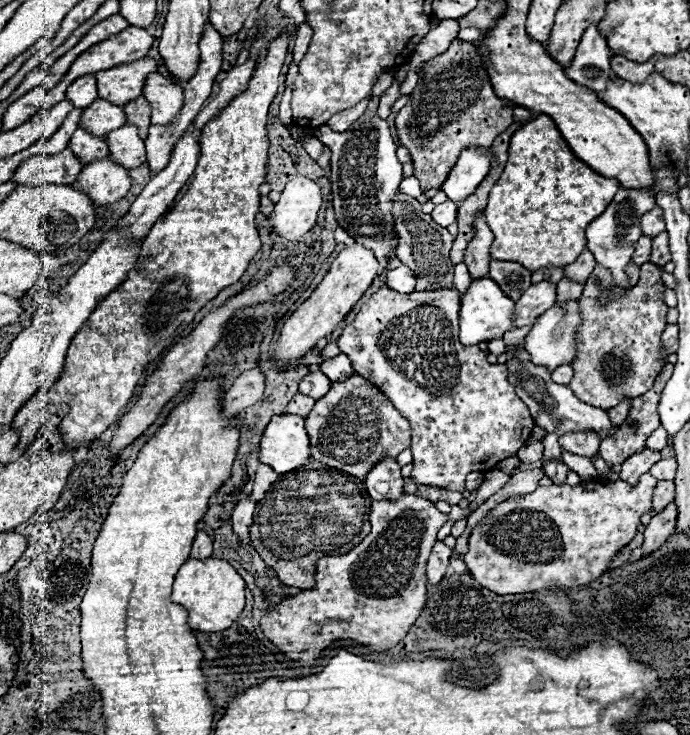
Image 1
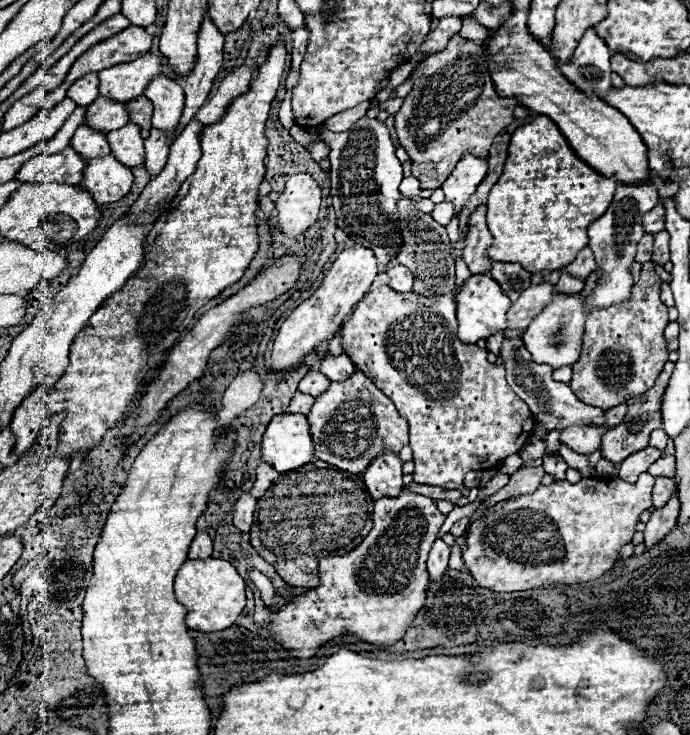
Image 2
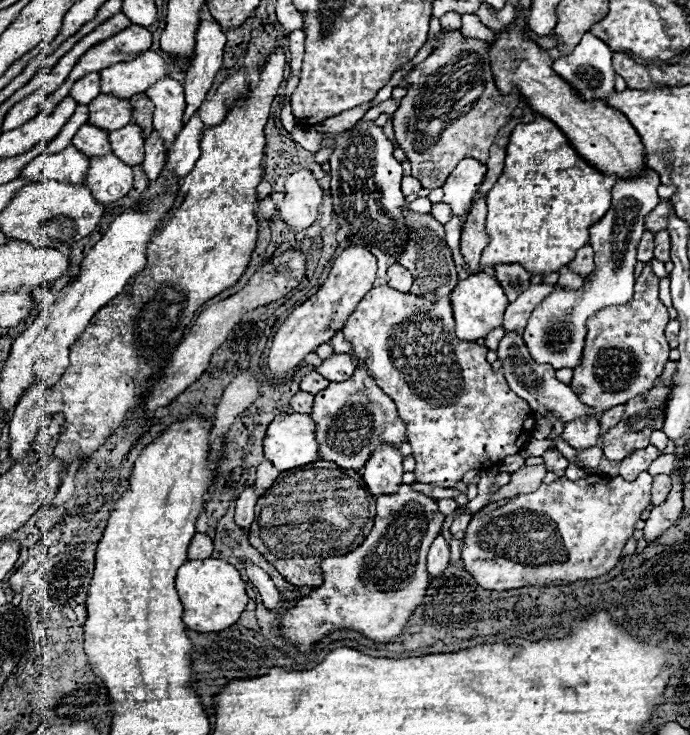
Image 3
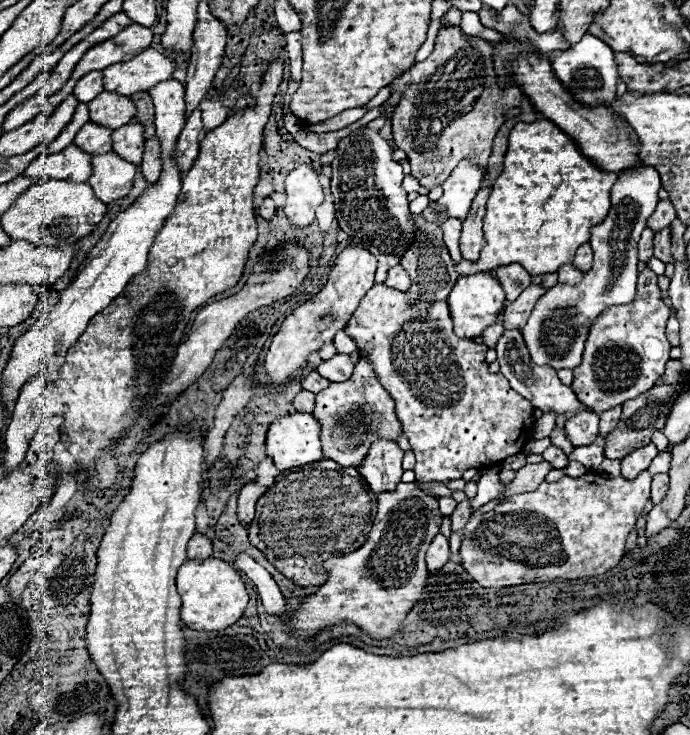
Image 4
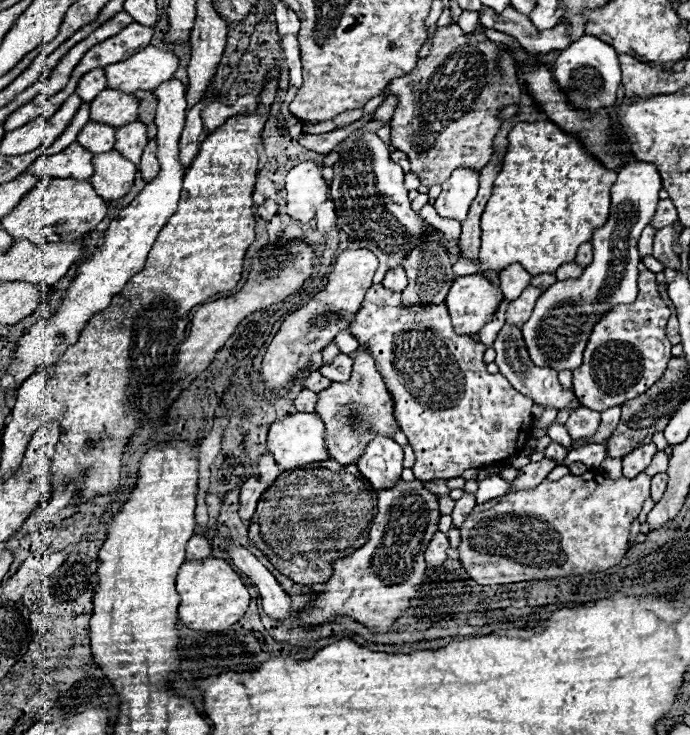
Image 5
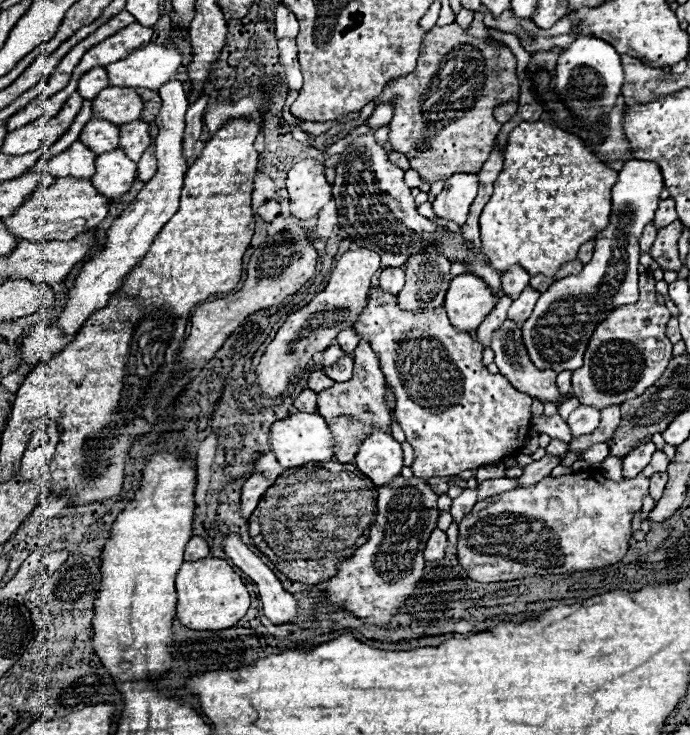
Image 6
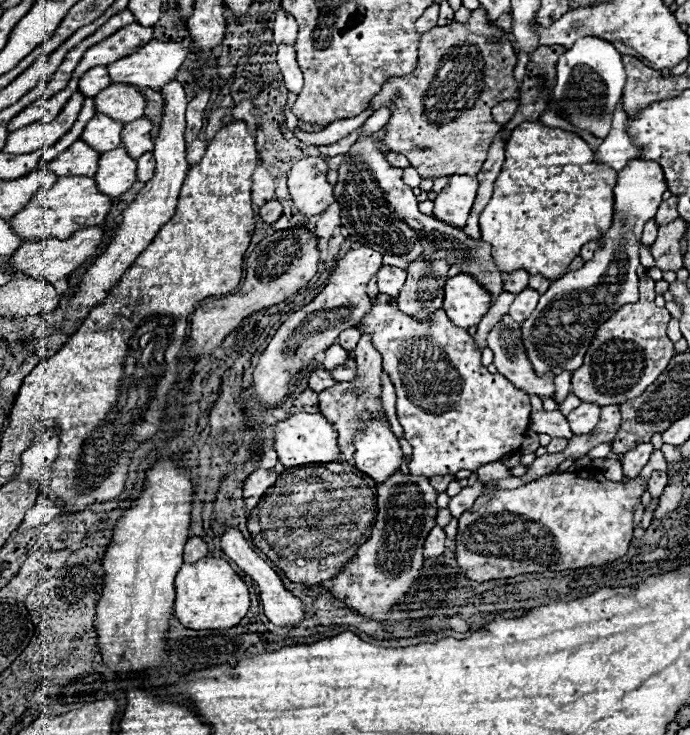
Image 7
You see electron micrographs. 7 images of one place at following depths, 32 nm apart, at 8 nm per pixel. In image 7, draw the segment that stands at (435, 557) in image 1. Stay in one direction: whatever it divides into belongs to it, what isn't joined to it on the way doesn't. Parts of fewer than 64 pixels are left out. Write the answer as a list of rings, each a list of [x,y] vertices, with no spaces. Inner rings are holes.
[[[434,526],[432,532],[428,532],[428,538],[424,542],[424,556],[426,558],[434,558],[434,556],[440,556],[446,548],[446,534],[440,526]]]

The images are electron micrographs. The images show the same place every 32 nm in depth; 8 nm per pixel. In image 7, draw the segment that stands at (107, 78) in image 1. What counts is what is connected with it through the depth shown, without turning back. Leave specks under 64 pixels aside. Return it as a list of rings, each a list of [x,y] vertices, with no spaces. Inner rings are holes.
[[[150,40],[146,46],[142,46],[138,52],[120,58],[108,66],[108,72],[112,76],[112,82],[124,82],[138,88],[162,88],[164,84],[172,82],[184,64],[188,56],[188,46],[184,46],[180,40]]]

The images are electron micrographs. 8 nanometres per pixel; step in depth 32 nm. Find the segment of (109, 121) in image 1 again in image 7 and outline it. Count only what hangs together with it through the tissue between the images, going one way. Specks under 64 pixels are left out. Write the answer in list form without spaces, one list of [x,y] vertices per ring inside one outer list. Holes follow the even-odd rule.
[[[110,84],[100,92],[100,96],[94,98],[96,112],[102,112],[106,116],[112,116],[118,122],[132,122],[136,118],[144,116],[146,98],[138,88],[132,88],[130,84]]]

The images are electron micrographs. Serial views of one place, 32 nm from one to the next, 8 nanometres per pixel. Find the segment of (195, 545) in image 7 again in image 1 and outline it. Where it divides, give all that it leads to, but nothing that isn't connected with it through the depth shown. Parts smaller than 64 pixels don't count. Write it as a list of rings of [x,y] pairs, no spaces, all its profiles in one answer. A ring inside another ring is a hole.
[[[198,532],[192,544],[190,560],[180,566],[172,600],[188,610],[188,626],[200,632],[222,632],[230,628],[244,608],[244,580],[242,576],[226,562],[212,556],[212,538],[206,532]],[[192,558],[206,558],[206,560],[192,560]]]

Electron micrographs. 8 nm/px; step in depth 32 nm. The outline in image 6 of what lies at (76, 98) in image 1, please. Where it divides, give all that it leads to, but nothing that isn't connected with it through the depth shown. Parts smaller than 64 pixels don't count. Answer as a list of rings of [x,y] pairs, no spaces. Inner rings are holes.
[[[98,66],[98,68],[92,68],[88,70],[80,82],[78,82],[78,94],[84,98],[84,100],[92,100],[98,96],[100,90],[104,90],[108,84],[108,74],[106,74],[106,68]]]

